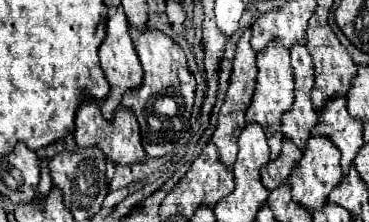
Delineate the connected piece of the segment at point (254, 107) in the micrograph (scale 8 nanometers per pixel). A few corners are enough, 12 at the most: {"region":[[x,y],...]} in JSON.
{"region":[[289,48],[257,52],[257,86],[245,112],[263,126],[271,160],[281,152],[281,116],[293,104]]}

